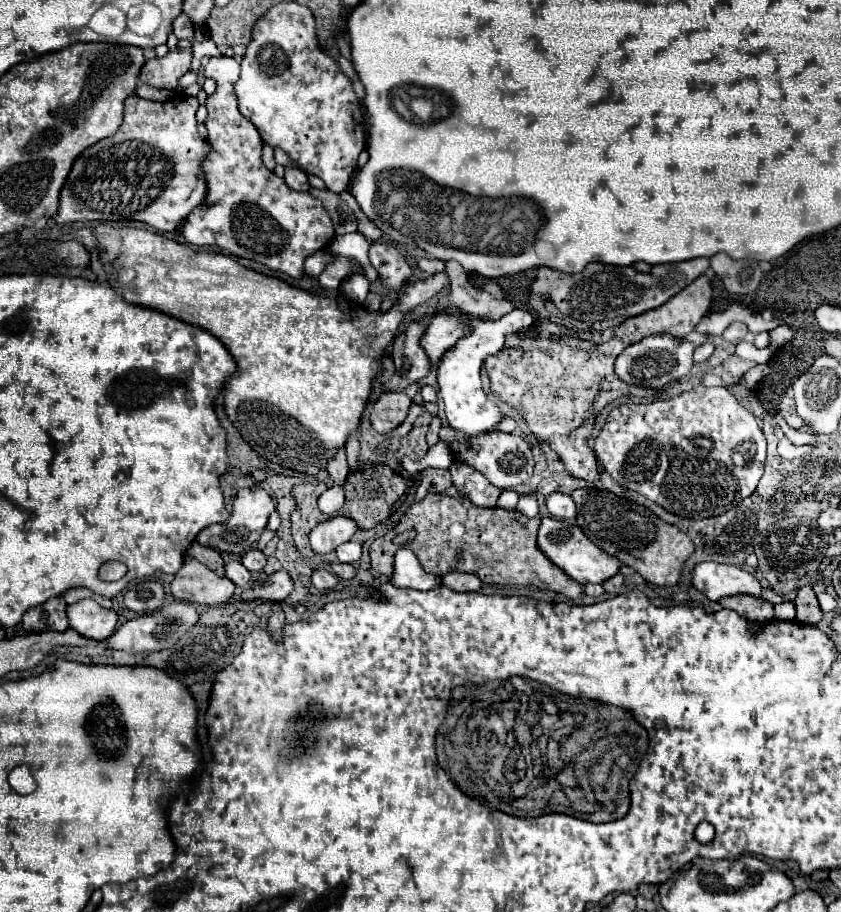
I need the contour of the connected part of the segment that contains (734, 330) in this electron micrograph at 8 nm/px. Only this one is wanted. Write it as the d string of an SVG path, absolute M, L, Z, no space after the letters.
M733 322L725 330L725 337L728 341L733 341L733 344L737 345L738 342L743 340L745 335L748 333L748 328L745 324L740 322Z

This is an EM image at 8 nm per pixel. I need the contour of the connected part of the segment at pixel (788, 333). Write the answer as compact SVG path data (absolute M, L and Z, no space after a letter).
M786 325L779 326L768 332L770 341L784 345L792 341L793 330Z

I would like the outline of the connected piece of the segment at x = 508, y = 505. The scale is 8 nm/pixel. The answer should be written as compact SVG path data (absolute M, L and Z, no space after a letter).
M503 491L499 501L497 501L497 507L503 507L503 509L515 509L517 507L517 493L515 491Z

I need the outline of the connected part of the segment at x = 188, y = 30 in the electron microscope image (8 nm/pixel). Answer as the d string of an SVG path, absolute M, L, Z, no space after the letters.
M179 15L177 19L175 19L175 23L173 23L173 33L175 33L175 37L177 39L193 39L193 23L189 21L189 17L187 15Z

